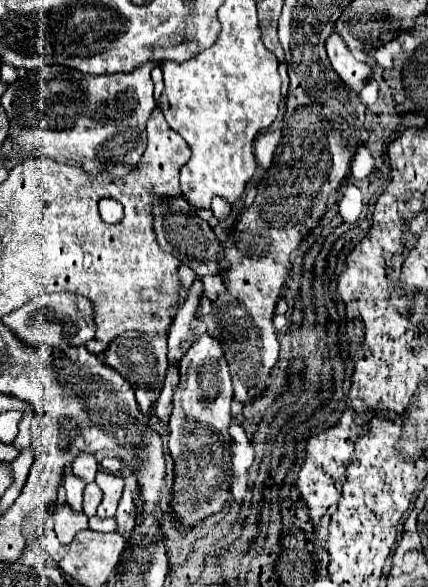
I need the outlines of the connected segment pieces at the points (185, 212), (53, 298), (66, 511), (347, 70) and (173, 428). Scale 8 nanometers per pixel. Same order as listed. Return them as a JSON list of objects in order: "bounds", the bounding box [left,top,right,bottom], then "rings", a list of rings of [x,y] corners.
[{"bounds":[152,197,222,311],"rings":[[[154,197],[152,213],[154,213],[154,233],[156,233],[158,245],[164,251],[178,253],[178,259],[188,263],[188,265],[182,263],[178,267],[178,271],[176,271],[178,277],[180,277],[180,281],[182,281],[182,287],[178,289],[178,305],[174,305],[174,311],[178,311],[178,307],[186,301],[188,287],[192,285],[192,281],[196,279],[196,275],[202,277],[202,275],[216,275],[216,273],[220,273],[218,271],[218,263],[222,261],[222,257],[220,257],[220,243],[216,241],[214,231],[212,231],[212,227],[218,225],[218,220],[214,217],[211,210],[201,209],[196,215],[194,207],[184,197]]]},{"bounds":[2,293,94,347],"rings":[[[52,293],[36,297],[34,301],[22,305],[22,309],[16,309],[14,313],[2,317],[2,323],[18,337],[18,341],[30,347],[84,345],[88,339],[94,337],[92,303],[86,297],[74,293]]]},{"bounds":[42,503,88,545],"rings":[[[60,503],[54,511],[54,519],[49,516],[42,527],[42,532],[47,528],[56,531],[60,543],[68,545],[78,531],[88,527],[88,517],[82,511],[74,511],[68,503]]]},{"bounds":[326,33,370,89],"rings":[[[330,33],[330,37],[326,39],[326,53],[328,59],[334,67],[334,71],[340,75],[340,79],[352,87],[358,89],[360,85],[364,85],[370,77],[370,67],[364,61],[358,61],[352,57],[352,53],[348,51],[346,43],[342,41],[342,37],[338,33]]]},{"bounds":[168,335,232,527],"rings":[[[200,335],[194,345],[183,356],[179,367],[180,380],[174,389],[172,415],[168,421],[170,431],[170,453],[176,463],[176,485],[174,485],[174,503],[172,509],[182,517],[182,527],[196,525],[212,513],[218,513],[228,501],[228,489],[232,485],[232,463],[230,463],[230,401],[232,401],[232,381],[228,365],[218,341],[210,335]]]}]

